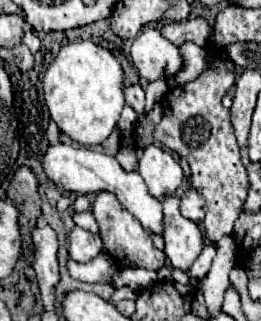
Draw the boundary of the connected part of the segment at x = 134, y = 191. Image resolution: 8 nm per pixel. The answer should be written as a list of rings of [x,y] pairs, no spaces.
[[[59,143],[59,145],[51,145],[47,149],[45,159],[43,159],[43,167],[45,167],[45,173],[49,175],[49,179],[65,191],[75,191],[75,193],[83,193],[83,195],[97,193],[97,191],[115,193],[117,199],[123,203],[123,207],[141,221],[143,229],[161,235],[161,231],[163,231],[161,203],[147,193],[147,187],[143,185],[143,179],[139,177],[139,173],[135,173],[135,171],[125,173],[115,157],[105,155],[105,153],[97,153],[93,149],[85,149],[85,147],[75,149],[75,147]]]

